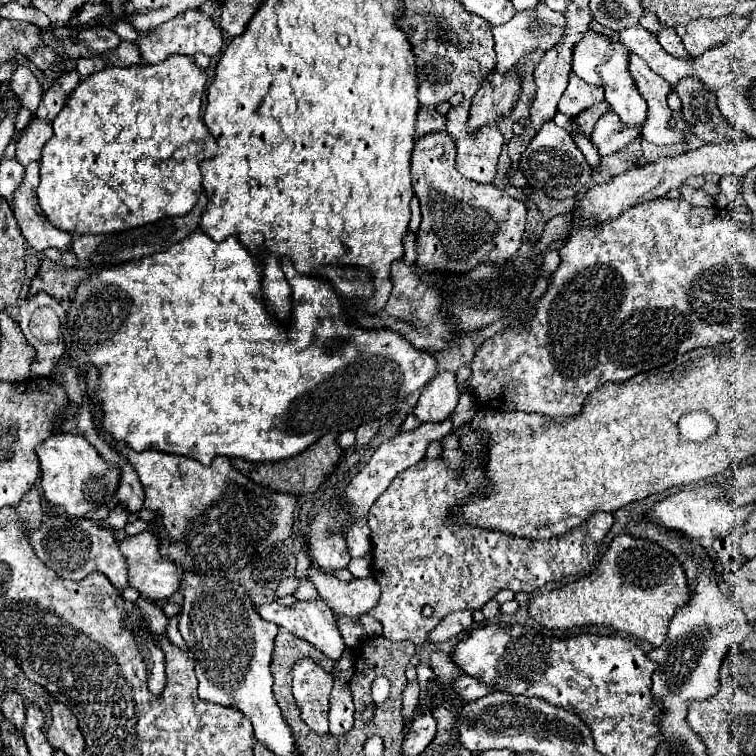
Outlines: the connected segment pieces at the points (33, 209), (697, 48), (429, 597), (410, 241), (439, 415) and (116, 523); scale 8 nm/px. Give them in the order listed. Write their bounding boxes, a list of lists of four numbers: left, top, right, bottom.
[[13,162,71,252],[683,16,749,56],[369,460,613,644],[403,232,417,262],[413,372,459,422],[101,504,129,530]]

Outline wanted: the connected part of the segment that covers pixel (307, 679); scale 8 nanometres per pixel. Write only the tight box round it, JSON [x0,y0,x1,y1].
[293,658,331,734]

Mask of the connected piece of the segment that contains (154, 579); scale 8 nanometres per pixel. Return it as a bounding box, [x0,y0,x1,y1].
[121,530,179,602]

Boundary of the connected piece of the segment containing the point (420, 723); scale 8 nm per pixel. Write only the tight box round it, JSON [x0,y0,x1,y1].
[403,712,437,754]

